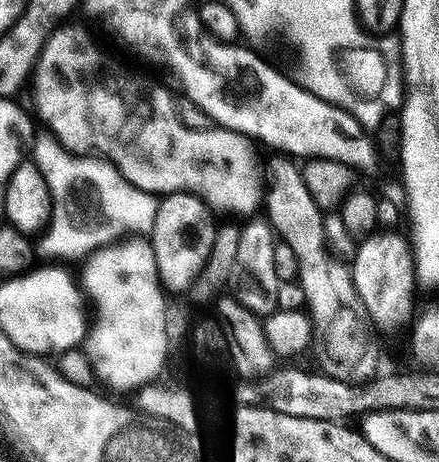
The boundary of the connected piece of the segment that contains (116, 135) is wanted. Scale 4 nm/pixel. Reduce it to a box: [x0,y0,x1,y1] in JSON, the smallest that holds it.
[29,23,265,215]

